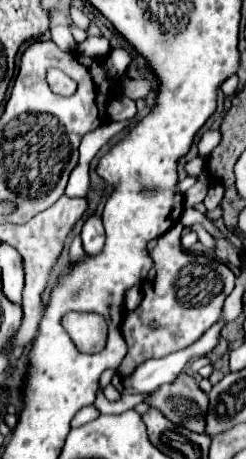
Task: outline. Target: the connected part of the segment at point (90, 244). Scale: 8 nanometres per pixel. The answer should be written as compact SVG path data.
M98 217L86 219L86 223L82 227L82 243L84 243L86 255L98 255L104 249L106 235L104 235L102 221Z

